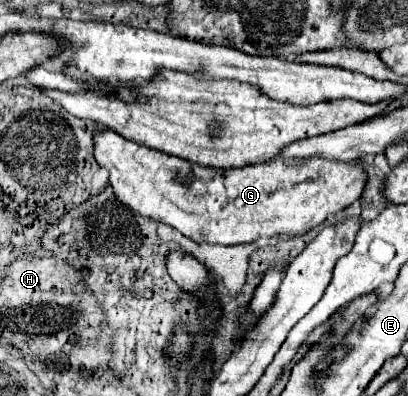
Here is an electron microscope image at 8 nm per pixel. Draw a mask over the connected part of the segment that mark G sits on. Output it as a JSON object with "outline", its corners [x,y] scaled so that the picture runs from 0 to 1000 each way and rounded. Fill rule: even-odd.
{"outline":[[[243,331],[233,336],[233,407],[257,422],[272,437],[272,472],[282,482],[282,497],[321,523],[326,533],[336,533],[350,548],[365,548],[375,558],[419,568],[424,578],[434,578],[439,588],[449,588],[453,598],[473,604],[478,614],[537,614],[537,619],[600,619],[600,614],[625,614],[640,598],[674,598],[674,593],[713,593],[713,598],[733,598],[748,593],[752,583],[762,583],[767,573],[777,573],[782,563],[792,563],[806,543],[821,543],[831,533],[841,533],[846,523],[855,523],[865,508],[875,508],[885,497],[885,482],[895,472],[895,437],[870,417],[870,412],[831,412],[831,407],[797,407],[797,402],[674,402],[674,407],[654,407],[654,412],[625,412],[625,417],[600,417],[586,427],[517,427],[517,422],[498,422],[498,417],[478,417],[463,412],[453,402],[434,402],[424,391],[365,376],[355,366],[326,361],[297,341],[287,341],[282,331]]]}

